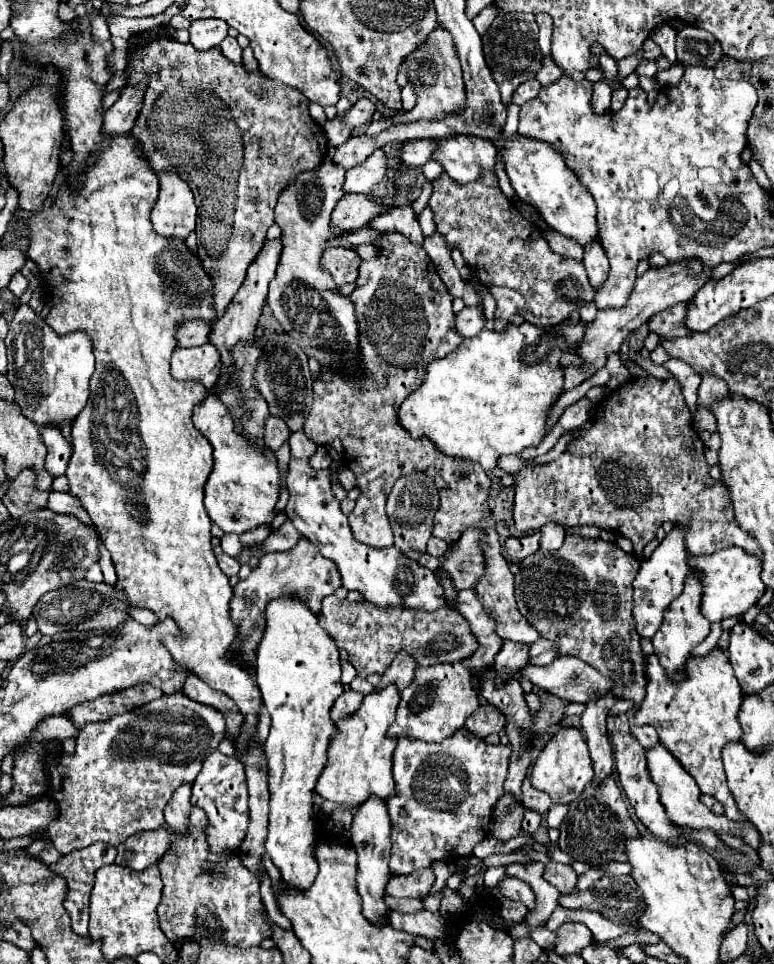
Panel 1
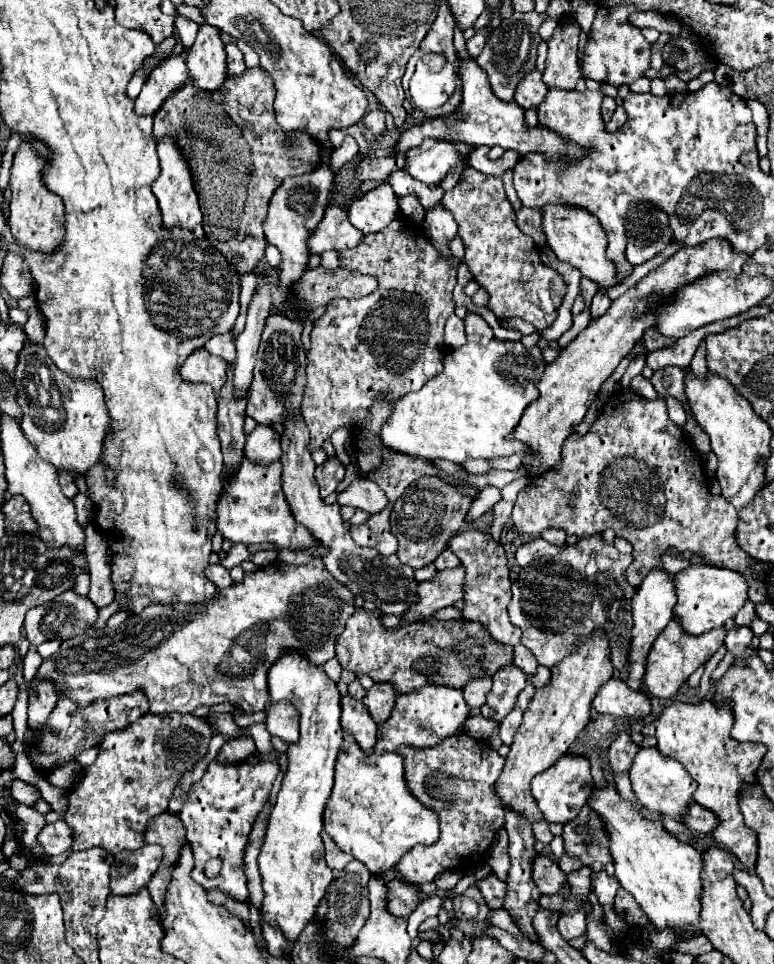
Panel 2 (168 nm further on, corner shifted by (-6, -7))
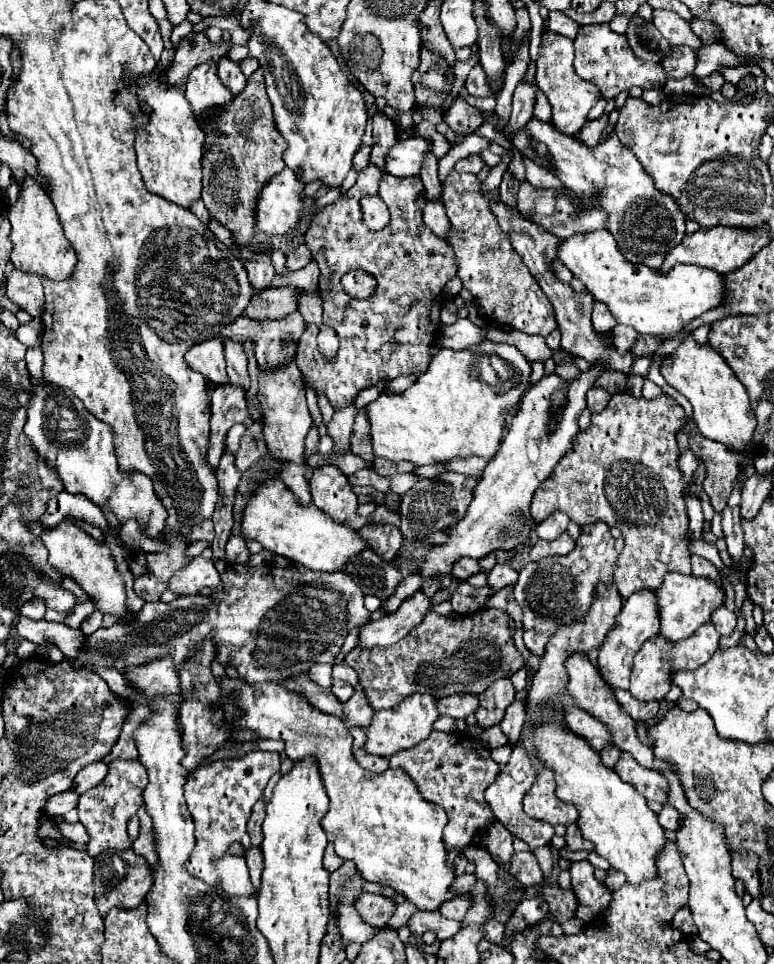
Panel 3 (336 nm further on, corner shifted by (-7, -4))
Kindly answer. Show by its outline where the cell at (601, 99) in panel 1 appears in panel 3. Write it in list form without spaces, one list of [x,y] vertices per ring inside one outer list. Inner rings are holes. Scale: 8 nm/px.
[[[603,113],[603,117],[597,119],[597,121],[585,123],[583,129],[579,133],[575,133],[575,137],[579,137],[579,141],[587,141],[587,145],[597,145],[605,125],[607,125],[607,113]]]

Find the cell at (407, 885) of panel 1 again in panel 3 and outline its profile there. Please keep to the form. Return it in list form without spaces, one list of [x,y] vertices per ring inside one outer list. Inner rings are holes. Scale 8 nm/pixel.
[[[363,893],[359,897],[359,901],[355,901],[355,909],[359,909],[359,915],[371,927],[383,927],[389,921],[389,917],[393,915],[395,903],[383,895]]]

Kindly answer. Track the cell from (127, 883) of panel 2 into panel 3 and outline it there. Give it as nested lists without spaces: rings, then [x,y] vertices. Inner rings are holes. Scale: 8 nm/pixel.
[[[131,849],[129,851],[123,851],[123,853],[115,853],[115,851],[107,851],[107,853],[101,853],[99,857],[95,857],[95,867],[93,867],[93,873],[95,873],[95,903],[97,903],[97,909],[99,909],[99,915],[105,917],[109,909],[113,907],[119,907],[119,909],[133,909],[137,907],[147,891],[151,889],[151,869],[147,865],[147,861],[143,861],[139,855],[135,855]]]

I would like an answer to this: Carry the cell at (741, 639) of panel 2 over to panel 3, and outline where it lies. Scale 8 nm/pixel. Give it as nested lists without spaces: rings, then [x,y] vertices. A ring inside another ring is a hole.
[[[725,605],[723,609],[715,609],[715,617],[711,617],[711,623],[715,625],[715,629],[721,633],[721,635],[731,635],[735,625],[737,625],[737,617],[733,611],[729,611]]]

